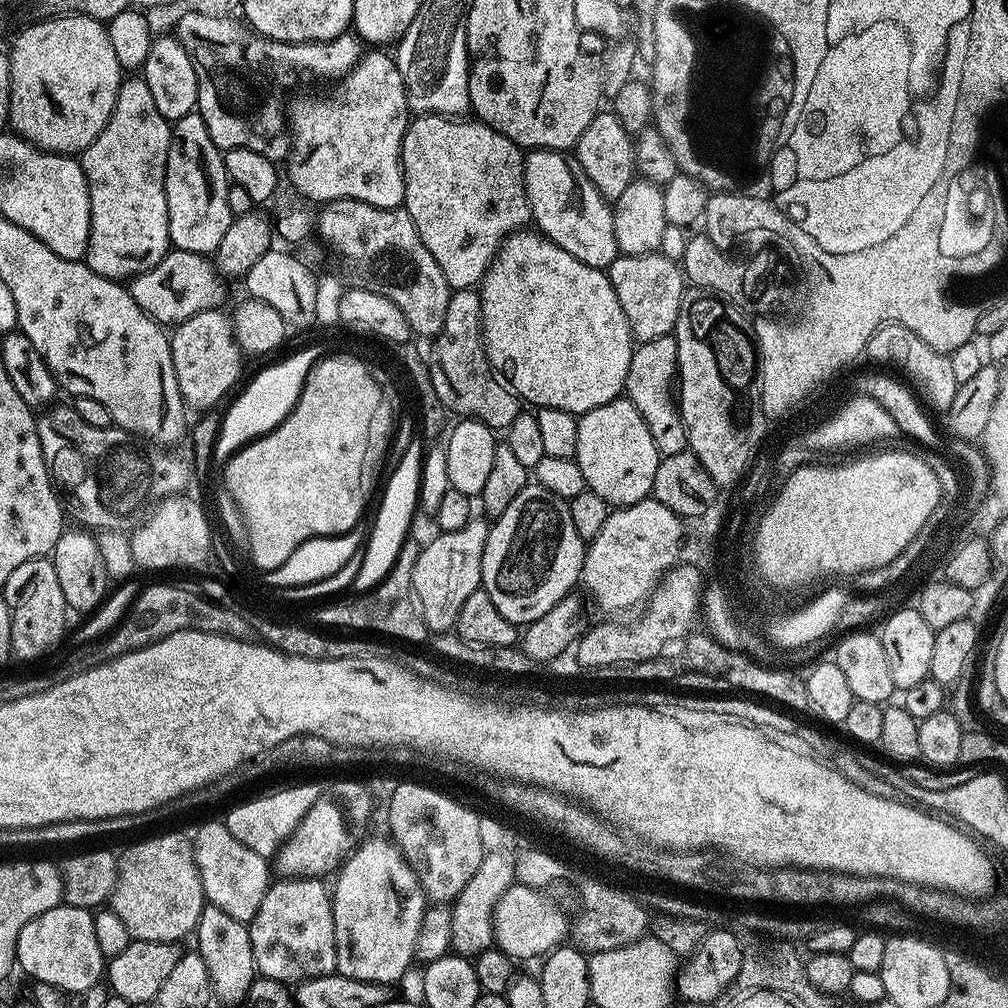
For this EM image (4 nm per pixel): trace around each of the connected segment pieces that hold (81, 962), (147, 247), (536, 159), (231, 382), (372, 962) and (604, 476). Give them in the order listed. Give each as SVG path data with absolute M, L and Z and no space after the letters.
M61 902L56 908L46 910L46 914L38 914L22 926L16 947L16 964L19 971L21 968L26 975L33 976L33 981L54 986L65 994L90 990L90 986L101 983L106 972L106 959L95 938L93 913L89 909L75 908Z
M132 74L121 79L118 98L110 114L110 122L94 138L89 148L85 148L79 157L84 177L88 183L90 198L90 234L86 263L94 274L102 274L117 282L128 282L143 272L149 272L170 251L168 238L168 207L166 206L166 162L172 141L170 121L158 114L158 106L146 86L143 75Z
M537 148L535 150L529 151L527 155L524 157L524 193L526 194L526 198L528 199L528 210L531 216L531 219L536 220L535 227L539 229L543 235L547 236L549 240L552 240L560 247L562 250L566 250L566 254L574 254L574 258L578 258L578 262L586 262L586 266L594 266L595 268L599 268L601 270L607 270L610 266L610 262L614 257L618 255L618 249L612 239L612 210L609 204L609 201L605 200L603 196L601 196L600 192L597 188L589 187L587 189L588 192L583 192L582 189L576 188L576 176L577 173L574 171L573 165L570 163L568 165L568 160L563 151L553 150L550 148Z
M211 308L202 314L194 314L188 320L175 325L171 329L170 339L172 342L172 361L174 362L174 374L178 378L178 390L189 409L212 410L217 407L216 403L231 390L240 376L240 359L242 353L236 345L236 337L232 335L230 320L223 311Z
M368 838L340 865L336 878L336 889L330 892L336 923L336 972L362 982L395 985L414 964L416 935L426 911L426 897L416 875L391 839Z
M617 398L583 413L576 426L578 444L575 462L582 472L585 489L598 494L598 498L605 500L613 509L649 499L654 474L662 457L636 407L627 398Z

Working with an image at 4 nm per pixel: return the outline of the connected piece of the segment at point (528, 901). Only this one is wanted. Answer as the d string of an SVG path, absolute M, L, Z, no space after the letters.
M514 882L498 898L492 910L492 938L495 947L511 956L513 961L542 956L557 947L567 935L567 917L555 910L535 891L523 882Z

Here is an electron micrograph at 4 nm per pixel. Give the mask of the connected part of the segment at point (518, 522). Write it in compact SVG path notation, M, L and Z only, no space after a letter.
M530 482L524 487L522 494L518 494L518 498L514 498L514 502L506 506L501 516L491 521L482 554L482 590L490 594L490 602L494 602L502 618L517 626L527 626L542 618L542 614L549 612L582 580L585 555L586 542L578 534L578 530L574 530L574 518L570 518L568 501L550 494L550 490L540 484Z

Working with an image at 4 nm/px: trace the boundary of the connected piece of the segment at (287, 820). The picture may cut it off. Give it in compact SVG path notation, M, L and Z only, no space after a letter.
M296 784L293 788L284 788L281 792L272 792L269 796L260 796L257 800L248 800L245 804L236 804L228 812L228 817L223 817L222 823L242 842L242 846L250 846L254 854L270 858L275 855L276 849L302 822L302 818L314 806L320 797L321 785Z

